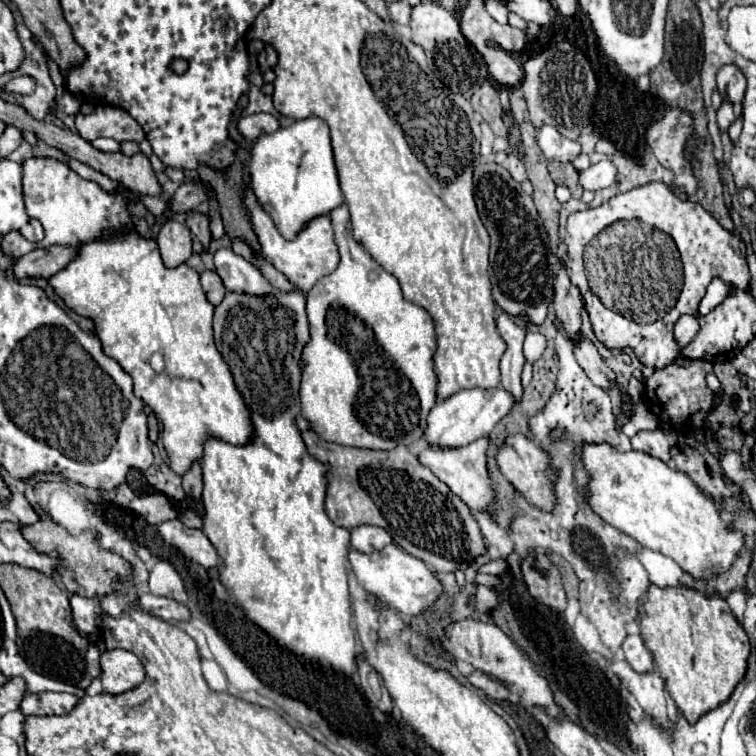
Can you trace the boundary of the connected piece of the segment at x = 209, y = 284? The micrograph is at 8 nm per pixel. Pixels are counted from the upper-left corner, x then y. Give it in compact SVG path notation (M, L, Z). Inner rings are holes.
M203 272L203 274L201 274L201 286L203 286L203 290L205 290L207 300L209 300L213 306L221 304L221 300L223 300L223 296L225 296L227 290L225 290L221 278L219 278L215 272Z

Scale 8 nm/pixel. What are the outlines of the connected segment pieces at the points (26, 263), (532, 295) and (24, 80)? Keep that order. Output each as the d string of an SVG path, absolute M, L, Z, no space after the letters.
M69 246L39 248L15 260L15 276L17 278L25 278L25 276L49 278L57 274L61 268L67 268L67 264L75 260L75 256L77 256L77 248L69 248Z
M477 164L473 172L473 190L481 222L491 236L489 262L493 300L501 312L523 318L527 324L541 326L553 300L555 258L549 248L543 220L533 208L533 198L527 196L519 182L515 182L499 164Z
M19 76L15 80L11 80L7 86L5 86L5 92L19 93L22 95L31 94L36 86L36 80L29 76Z

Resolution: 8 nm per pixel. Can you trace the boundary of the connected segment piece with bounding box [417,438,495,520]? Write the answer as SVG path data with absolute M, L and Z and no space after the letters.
M479 438L477 442L455 448L455 450L439 450L439 448L425 448L417 458L423 466L427 466L441 482L449 486L453 494L457 494L469 508L485 512L491 520L495 520L493 514L493 502L495 502L495 490L493 482L487 470L487 448L489 448L489 438Z

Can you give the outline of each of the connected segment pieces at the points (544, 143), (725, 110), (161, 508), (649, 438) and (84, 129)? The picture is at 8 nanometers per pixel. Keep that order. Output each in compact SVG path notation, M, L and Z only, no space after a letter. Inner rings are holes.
M543 126L539 130L537 144L547 160L557 160L557 162L573 162L583 152L577 140L561 136L553 126Z
M725 100L725 102L721 104L721 108L717 110L717 124L719 124L719 130L721 130L721 132L727 132L727 128L731 126L733 120L735 120L733 106Z
M153 494L153 496L143 496L143 498L135 498L129 504L129 510L133 510L135 514L143 516L151 526L157 526L165 520L173 520L177 518L177 512L173 510L171 502L167 500L167 496L163 494Z
M659 428L653 432L639 432L635 438L631 438L633 450L645 452L653 458L659 458L661 462L669 462L669 448L677 444L677 432L671 428Z
M99 106L91 114L77 114L75 124L79 136L87 142L101 136L115 138L117 142L123 140L141 142L145 138L143 128L125 110L115 106Z

